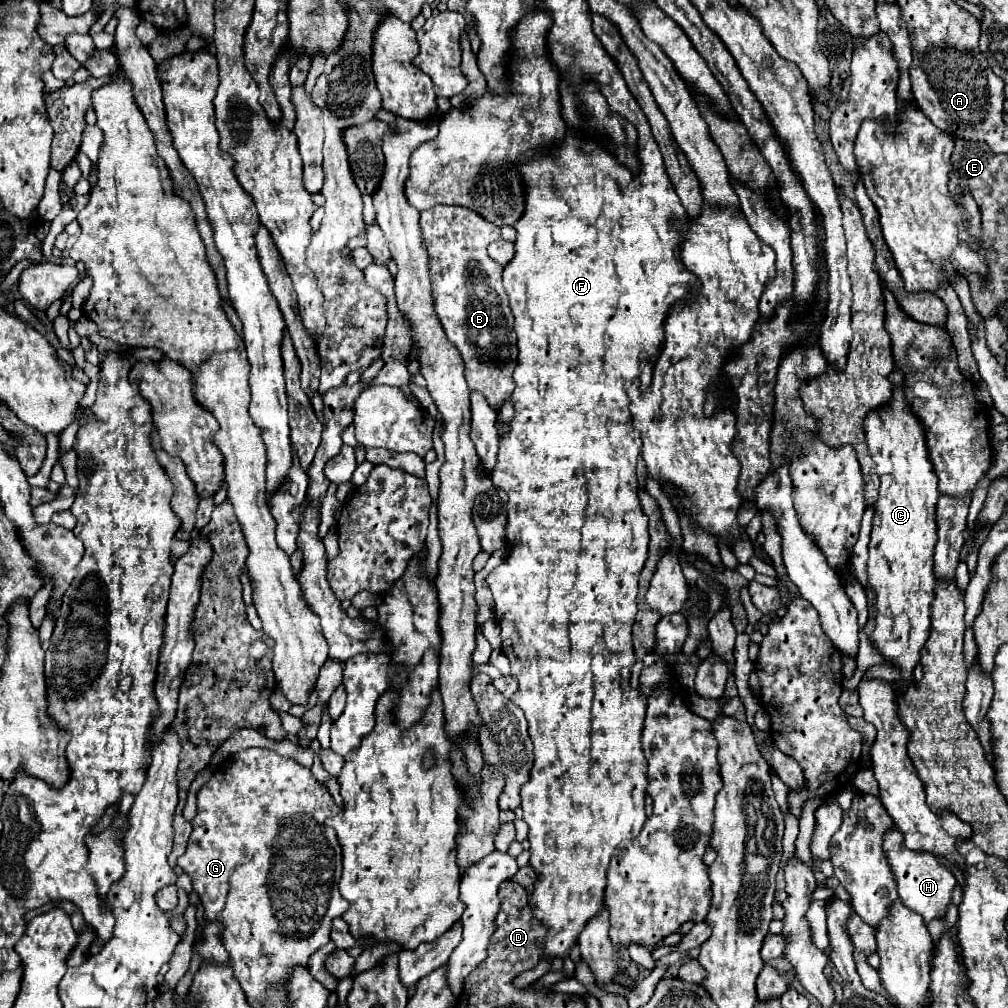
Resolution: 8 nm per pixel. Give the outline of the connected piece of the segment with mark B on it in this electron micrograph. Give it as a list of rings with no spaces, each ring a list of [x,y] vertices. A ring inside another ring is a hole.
[[[434,206],[432,210],[420,212],[420,232],[430,258],[434,310],[446,336],[464,360],[468,388],[484,394],[488,404],[500,410],[514,390],[512,372],[516,364],[514,316],[502,286],[504,268],[486,254],[488,244],[502,238],[500,228],[466,208]]]

